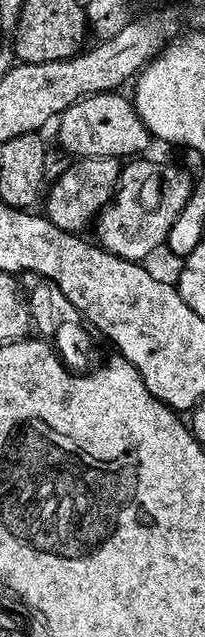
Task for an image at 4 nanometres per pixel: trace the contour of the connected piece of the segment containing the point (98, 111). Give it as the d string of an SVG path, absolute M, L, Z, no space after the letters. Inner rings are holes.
M120 91L116 92L100 92L94 96L83 98L79 102L75 102L62 112L59 119L56 121L57 140L56 143L62 149L69 152L73 158L88 158L90 156L111 156L114 158L133 158L151 143L151 137L147 126L139 118L137 107L132 102L128 95L121 96Z

